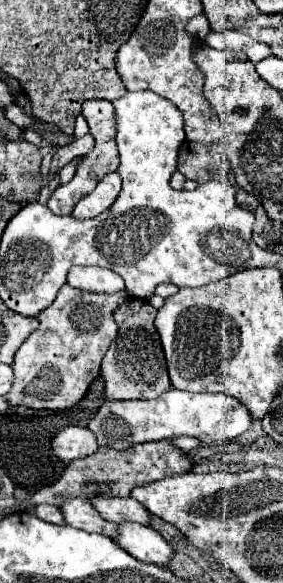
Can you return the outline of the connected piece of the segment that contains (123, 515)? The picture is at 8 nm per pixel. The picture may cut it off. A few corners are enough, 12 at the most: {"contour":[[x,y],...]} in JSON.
{"contour":[[96,494],[88,500],[104,520],[150,524],[134,498]]}

